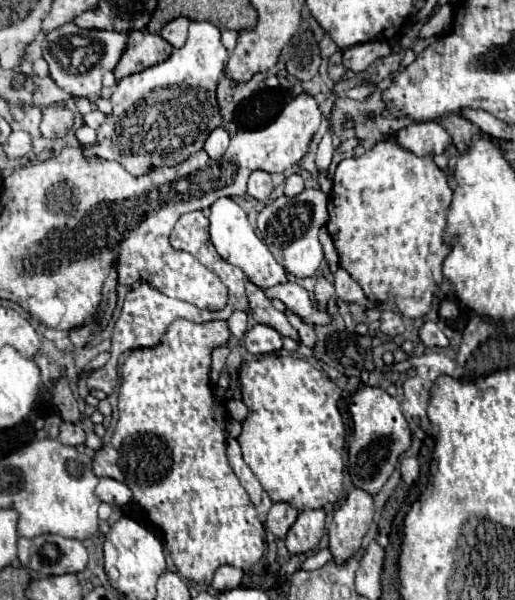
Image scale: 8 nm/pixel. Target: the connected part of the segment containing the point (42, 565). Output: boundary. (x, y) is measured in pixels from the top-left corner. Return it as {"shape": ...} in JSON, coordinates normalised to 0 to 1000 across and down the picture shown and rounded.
{"shape":[[[113,890],[35,897],[35,933],[74,960],[151,957],[171,940],[171,920],[155,900]]]}

